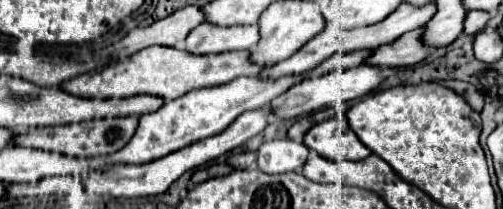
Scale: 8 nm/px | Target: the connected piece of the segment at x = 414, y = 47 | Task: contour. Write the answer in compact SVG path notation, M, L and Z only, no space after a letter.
M415 29L413 33L401 35L397 41L389 45L381 45L367 63L383 65L383 67L403 67L415 65L429 55L429 47L423 43L423 29Z

